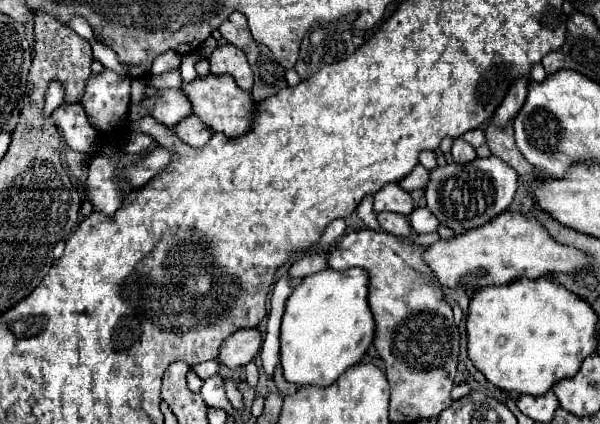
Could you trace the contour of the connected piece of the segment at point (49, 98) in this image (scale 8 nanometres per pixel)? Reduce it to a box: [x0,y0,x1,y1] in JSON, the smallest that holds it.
[42,79,66,119]

